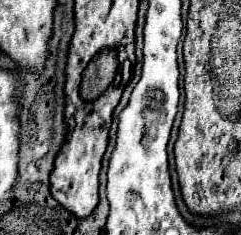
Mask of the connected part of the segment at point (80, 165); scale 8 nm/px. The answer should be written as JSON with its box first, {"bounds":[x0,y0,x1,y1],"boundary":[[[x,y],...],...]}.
{"bounds":[50,141,108,219],"boundary":[[[70,141],[54,163],[50,173],[50,193],[76,219],[86,219],[98,205],[98,173],[106,145],[108,141]]]}

